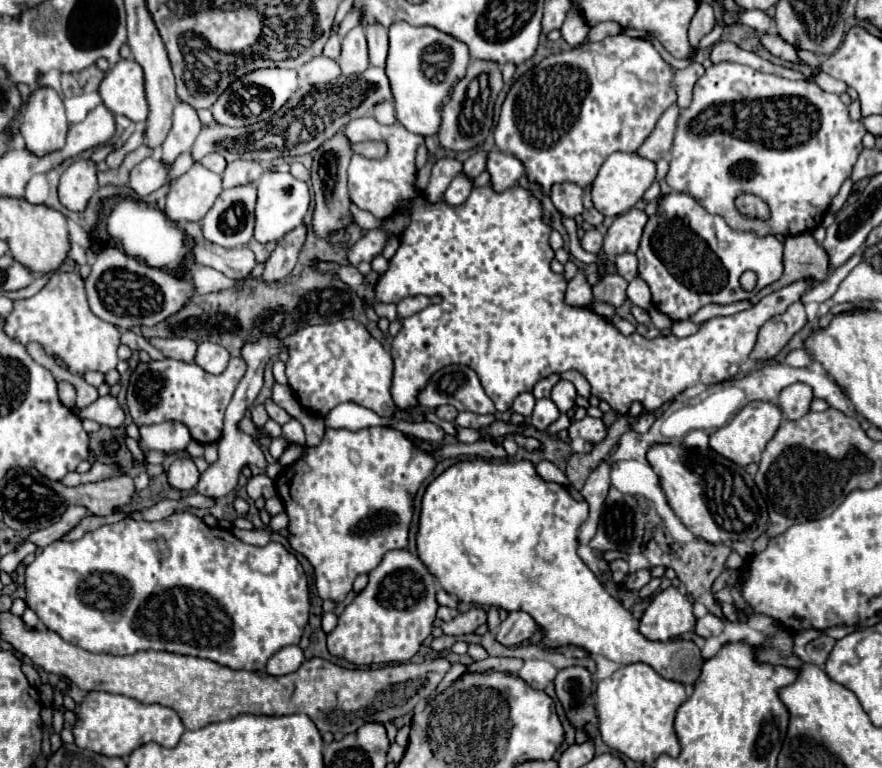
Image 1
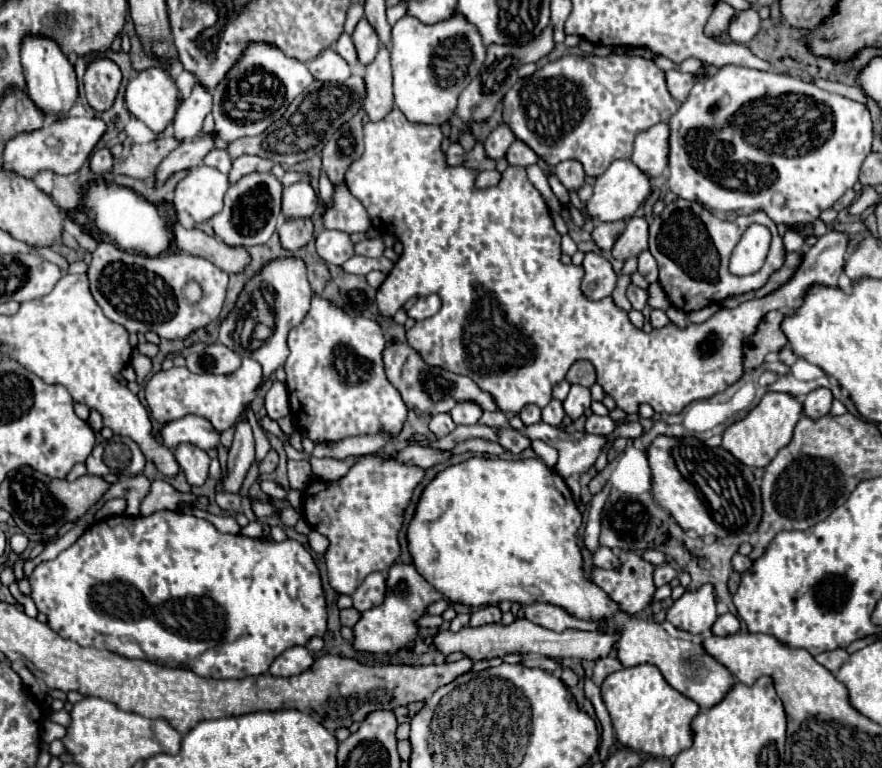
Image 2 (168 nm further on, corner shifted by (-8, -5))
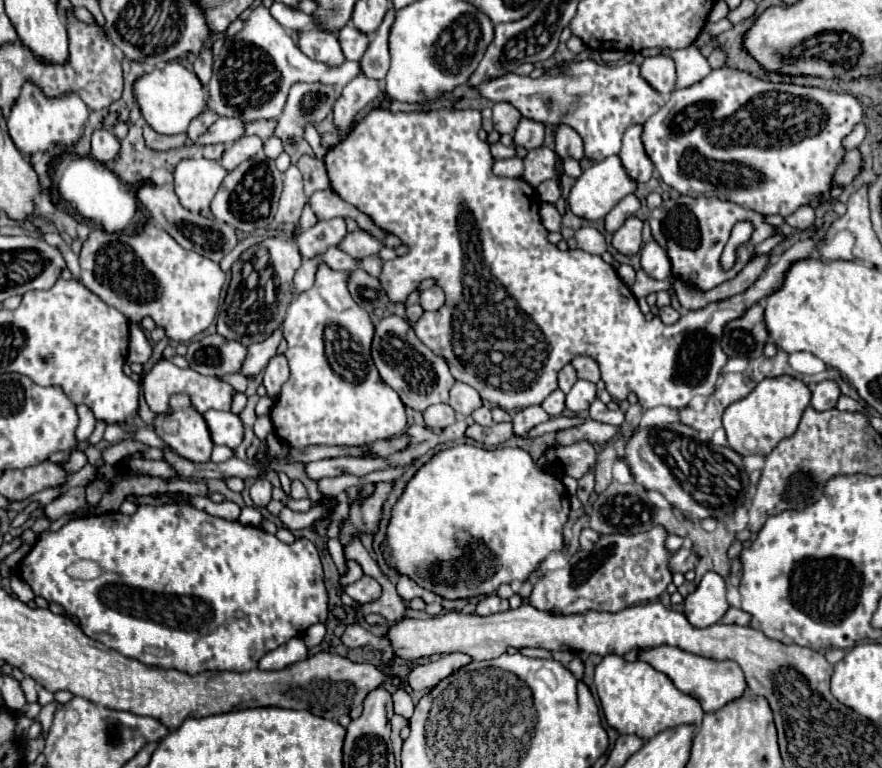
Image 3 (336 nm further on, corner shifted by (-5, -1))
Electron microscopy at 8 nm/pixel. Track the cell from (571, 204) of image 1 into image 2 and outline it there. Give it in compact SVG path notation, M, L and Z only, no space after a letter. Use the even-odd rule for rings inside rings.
M563 161L555 169L557 179L565 185L567 191L579 191L585 185L585 173L579 161Z

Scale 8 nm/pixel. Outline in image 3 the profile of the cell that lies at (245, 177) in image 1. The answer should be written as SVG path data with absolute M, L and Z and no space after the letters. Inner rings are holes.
M248 135L248 137L240 137L238 141L234 141L232 145L228 145L228 149L222 155L222 167L226 171L236 169L242 161L254 157L258 151L262 151L262 139L256 135Z

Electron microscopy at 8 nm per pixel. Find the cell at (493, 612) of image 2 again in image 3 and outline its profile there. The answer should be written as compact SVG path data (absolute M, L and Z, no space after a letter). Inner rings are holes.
M490 595L478 603L476 613L478 615L492 615L492 613L500 613L506 609L508 609L508 599L500 599L498 595Z

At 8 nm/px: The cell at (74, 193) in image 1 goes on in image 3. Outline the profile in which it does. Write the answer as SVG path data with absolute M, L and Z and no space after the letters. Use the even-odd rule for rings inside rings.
M96 129L92 133L92 151L90 155L100 161L100 163L106 163L110 159L114 159L120 151L120 141L116 139L116 135L108 129Z

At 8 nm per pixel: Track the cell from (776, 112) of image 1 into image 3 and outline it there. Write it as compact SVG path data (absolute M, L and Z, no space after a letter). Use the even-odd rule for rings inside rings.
M722 67L722 69L714 69L710 71L710 75L706 75L700 83L686 87L686 89L676 89L670 99L666 101L666 105L654 113L642 127L642 143L646 145L646 155L650 157L650 161L654 161L656 171L660 173L662 181L666 185L670 185L672 189L676 189L680 195L690 195L690 197L698 197L698 195L718 195L722 199L734 201L746 209L752 209L756 213L762 215L782 215L788 217L792 215L798 207L806 205L808 199L812 199L814 195L820 195L822 191L830 191L830 183L832 183L832 175L836 171L836 167L840 165L842 157L844 157L844 147L842 147L842 137L846 137L852 127L856 123L862 121L862 107L860 103L846 93L830 93L824 89L810 89L810 87L798 87L798 85L786 85L786 83L770 83L770 81L762 81L762 79L754 79L752 75L744 73L744 71L736 71L730 67Z

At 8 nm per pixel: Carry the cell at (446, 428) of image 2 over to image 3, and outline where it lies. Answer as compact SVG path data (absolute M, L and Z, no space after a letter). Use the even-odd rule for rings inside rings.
M438 403L438 405L430 405L424 413L424 423L430 429L444 429L448 425L452 425L454 419L454 409L446 403Z

